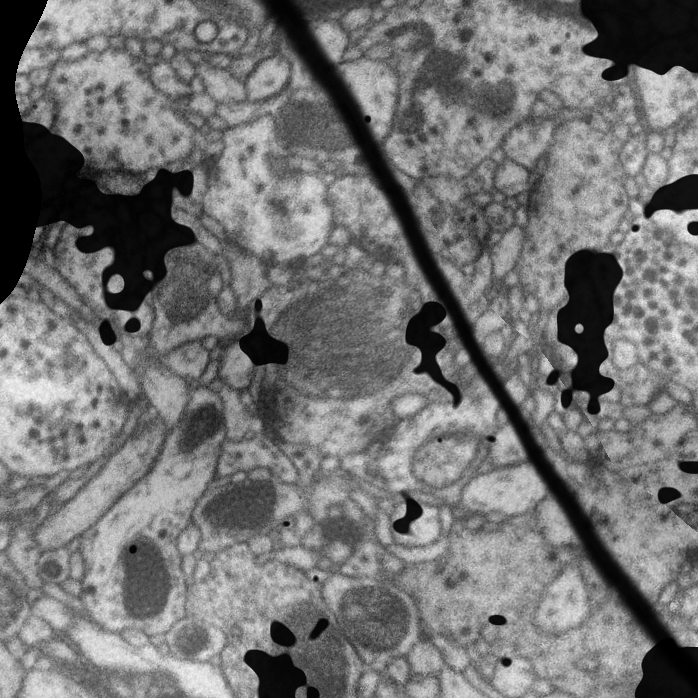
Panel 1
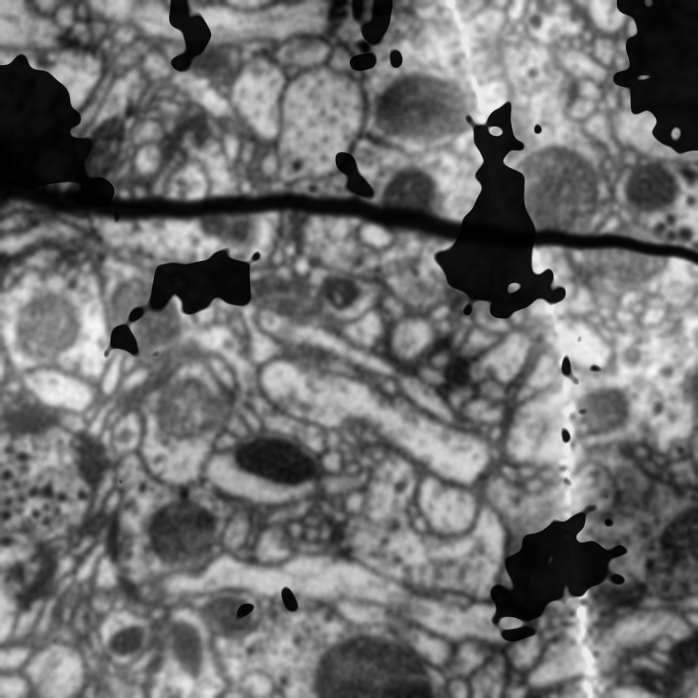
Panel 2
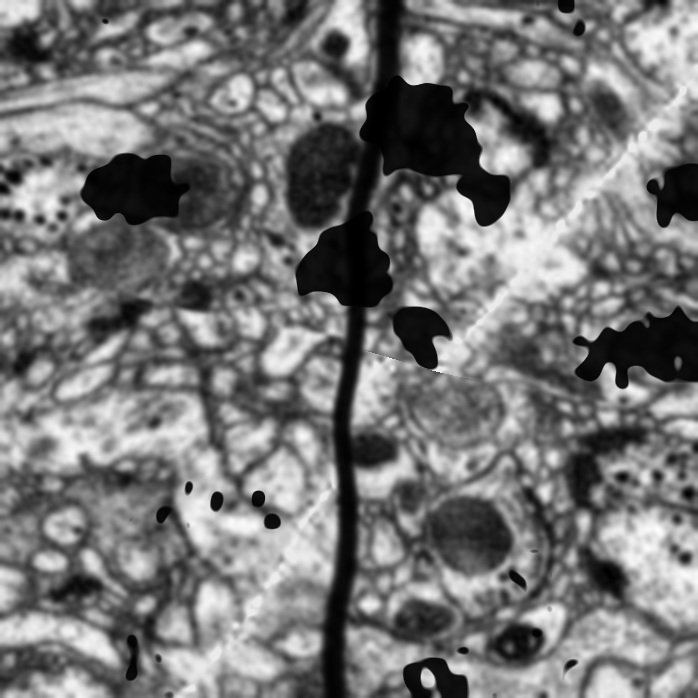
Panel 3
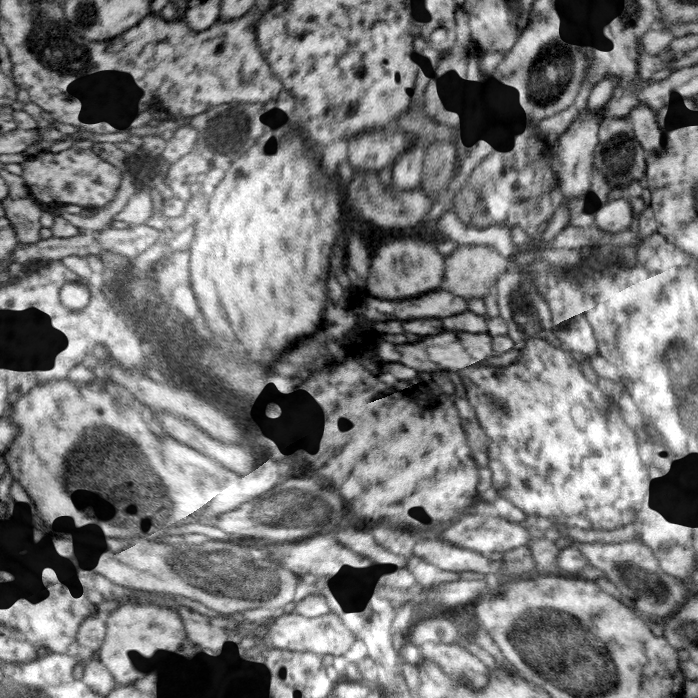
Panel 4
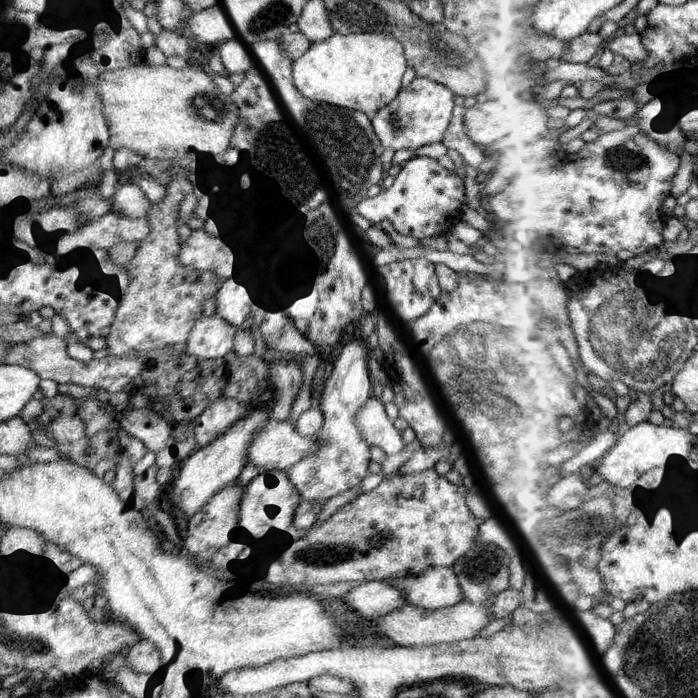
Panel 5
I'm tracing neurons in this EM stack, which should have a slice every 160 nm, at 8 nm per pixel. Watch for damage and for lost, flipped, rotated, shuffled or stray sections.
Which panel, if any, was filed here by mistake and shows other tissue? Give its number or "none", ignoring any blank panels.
4

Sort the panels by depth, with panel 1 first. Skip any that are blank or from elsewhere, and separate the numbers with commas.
1, 2, 3, 5

